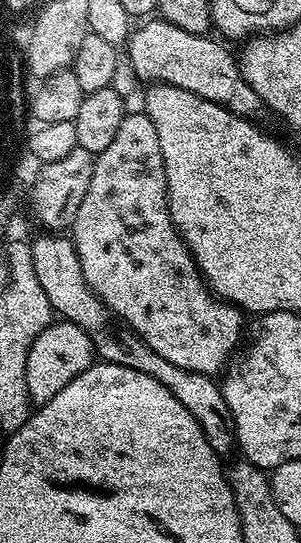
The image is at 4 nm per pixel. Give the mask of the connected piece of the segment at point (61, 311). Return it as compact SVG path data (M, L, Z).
M41 232L37 239L32 240L31 247L34 275L39 278L40 287L47 294L52 313L83 328L100 361L123 364L123 368L135 368L135 372L143 372L159 380L159 384L163 384L163 388L174 394L179 404L183 404L187 412L195 416L199 428L203 428L203 436L219 456L225 456L229 449L232 451L235 446L233 417L231 408L227 408L227 400L220 385L208 374L187 372L187 368L175 368L175 364L171 364L171 360L163 360L159 352L151 352L151 348L147 348L147 344L137 333L114 320L106 310L103 300L99 300L87 280L83 280L83 268L79 268L79 256L73 247L72 237L61 232Z

